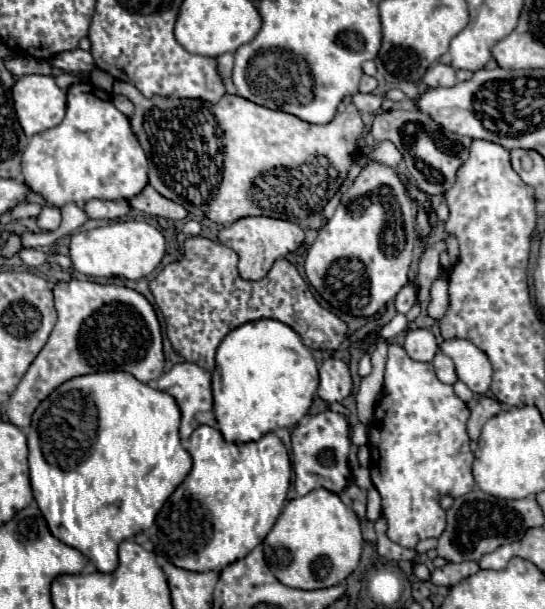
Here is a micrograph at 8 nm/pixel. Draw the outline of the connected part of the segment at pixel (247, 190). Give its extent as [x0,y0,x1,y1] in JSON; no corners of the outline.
[111,81,365,229]

